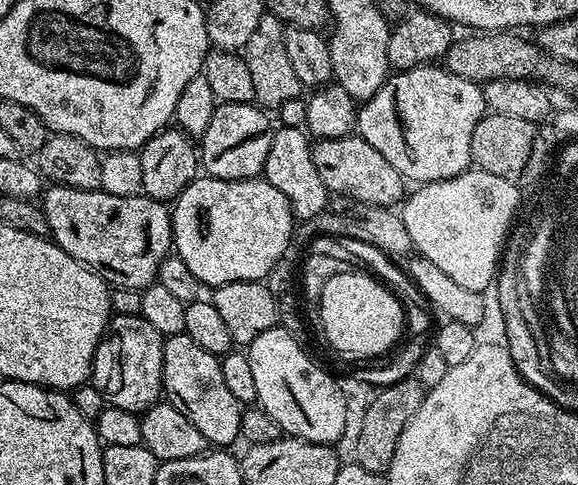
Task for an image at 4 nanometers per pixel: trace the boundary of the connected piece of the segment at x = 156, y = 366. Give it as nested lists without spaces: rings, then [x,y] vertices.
[[[114,316],[108,325],[111,333],[118,337],[114,340],[114,361],[106,376],[104,395],[111,408],[143,413],[153,404],[159,403],[163,395],[162,371],[164,370],[164,337],[140,316]]]

